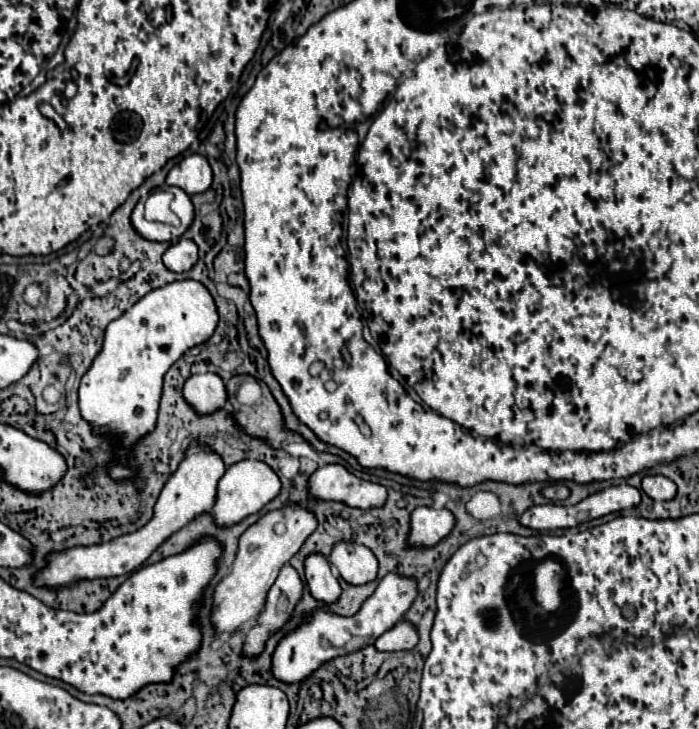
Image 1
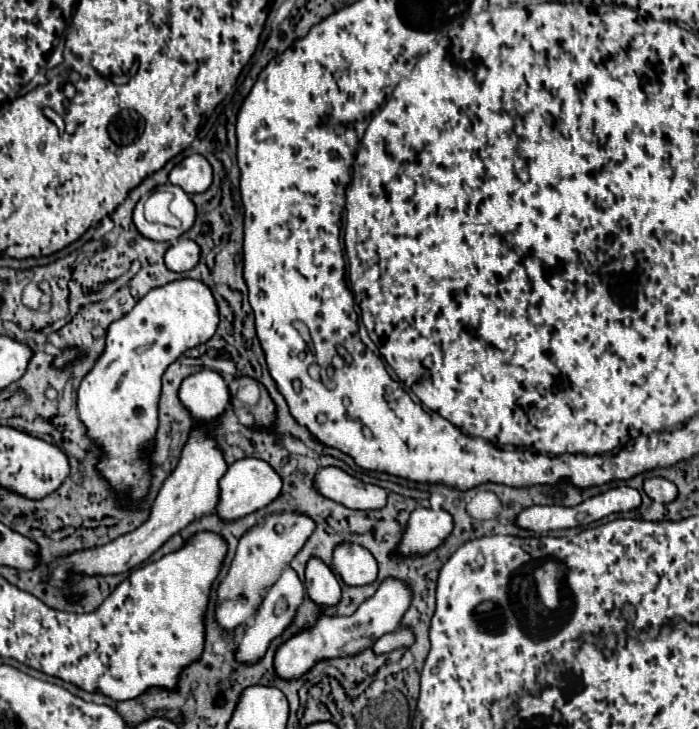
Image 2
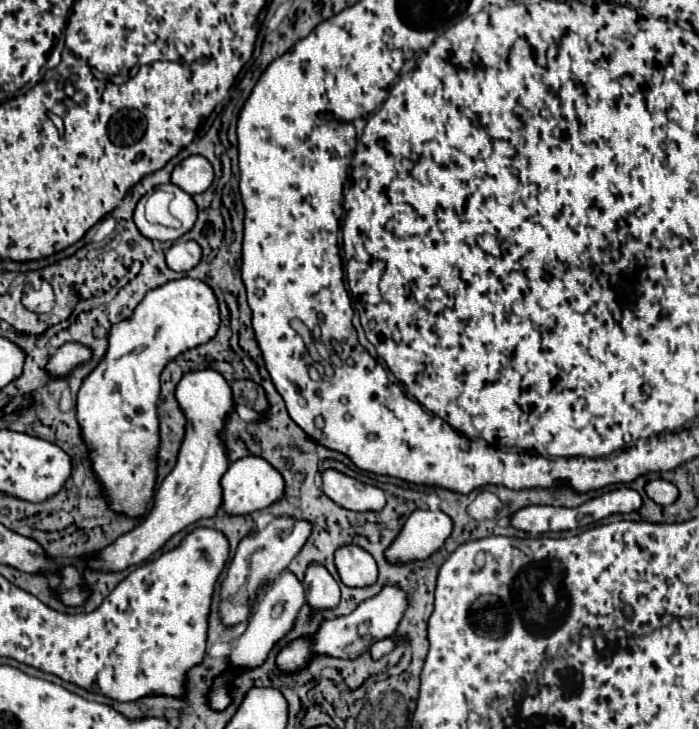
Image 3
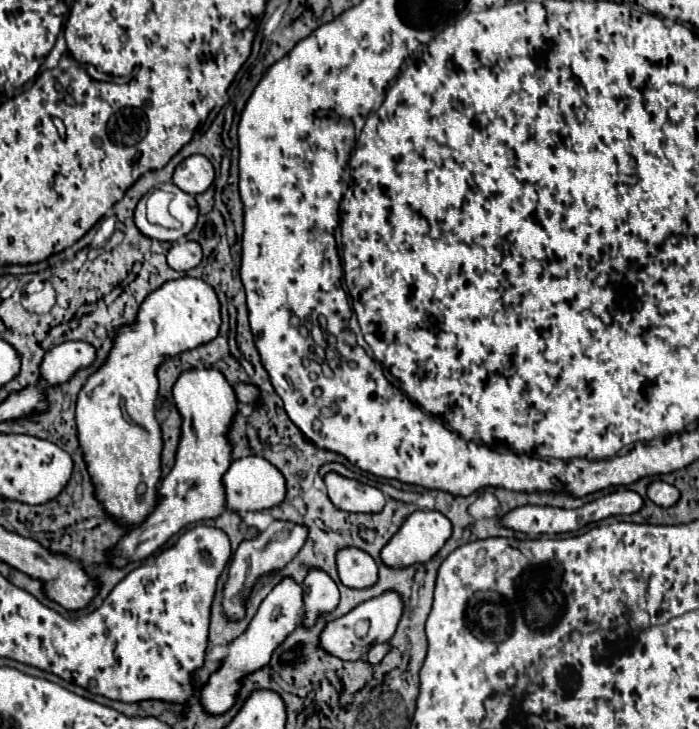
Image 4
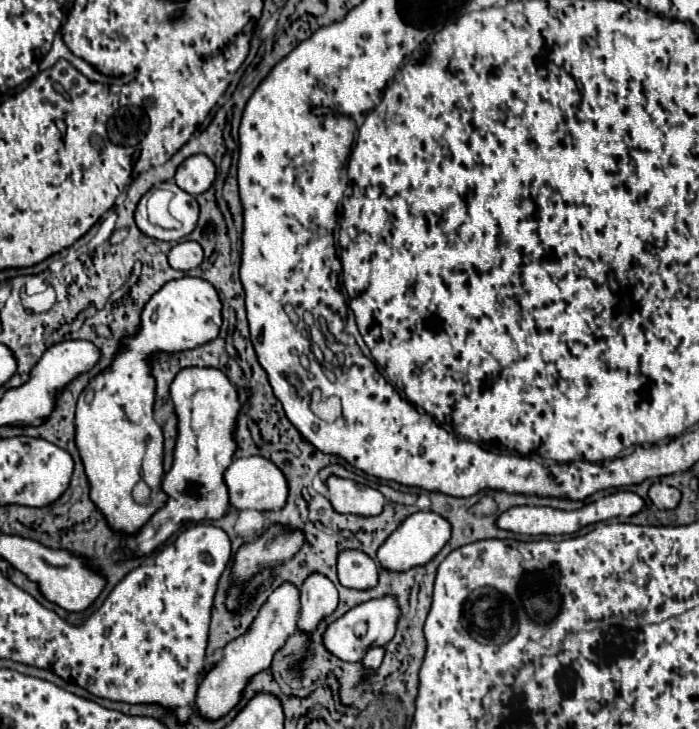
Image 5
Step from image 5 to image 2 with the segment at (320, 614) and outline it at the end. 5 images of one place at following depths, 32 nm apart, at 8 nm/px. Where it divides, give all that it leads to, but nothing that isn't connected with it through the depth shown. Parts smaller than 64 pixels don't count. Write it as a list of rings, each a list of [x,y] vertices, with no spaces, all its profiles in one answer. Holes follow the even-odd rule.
[[[312,558],[306,566],[306,596],[316,606],[336,606],[340,600],[340,584],[332,570],[318,558]]]

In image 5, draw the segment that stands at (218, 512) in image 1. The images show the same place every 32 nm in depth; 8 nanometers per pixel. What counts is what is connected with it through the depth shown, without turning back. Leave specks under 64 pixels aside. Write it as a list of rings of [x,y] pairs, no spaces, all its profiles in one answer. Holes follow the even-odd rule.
[[[262,456],[234,458],[234,462],[224,472],[224,480],[226,480],[228,492],[230,492],[232,508],[238,508],[238,510],[252,508],[258,512],[266,512],[266,510],[280,510],[286,504],[286,498],[288,498],[286,476],[268,458],[262,458]]]

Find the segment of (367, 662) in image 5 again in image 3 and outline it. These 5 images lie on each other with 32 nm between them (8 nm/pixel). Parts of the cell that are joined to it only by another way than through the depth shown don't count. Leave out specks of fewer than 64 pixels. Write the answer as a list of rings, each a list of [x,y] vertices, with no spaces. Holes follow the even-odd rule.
[[[384,638],[384,640],[376,642],[376,644],[372,644],[370,656],[372,656],[372,660],[380,660],[384,654],[392,652],[392,648],[394,648],[394,640],[392,638]]]

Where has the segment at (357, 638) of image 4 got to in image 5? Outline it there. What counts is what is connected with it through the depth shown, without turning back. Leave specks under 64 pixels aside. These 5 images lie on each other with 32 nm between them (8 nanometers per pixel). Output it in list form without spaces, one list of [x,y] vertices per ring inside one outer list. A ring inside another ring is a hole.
[[[392,596],[362,602],[328,626],[328,630],[324,632],[324,646],[340,660],[360,662],[370,648],[386,646],[392,640],[392,636],[396,632],[398,616],[400,616],[400,612],[398,612],[396,600]]]

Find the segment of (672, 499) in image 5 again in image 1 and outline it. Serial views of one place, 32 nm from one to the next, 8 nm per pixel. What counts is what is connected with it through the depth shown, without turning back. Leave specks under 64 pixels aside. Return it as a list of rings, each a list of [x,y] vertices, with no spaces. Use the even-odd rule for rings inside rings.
[[[646,476],[642,480],[642,490],[658,502],[664,500],[672,500],[672,496],[676,496],[676,484],[672,480],[668,480],[666,476]]]

